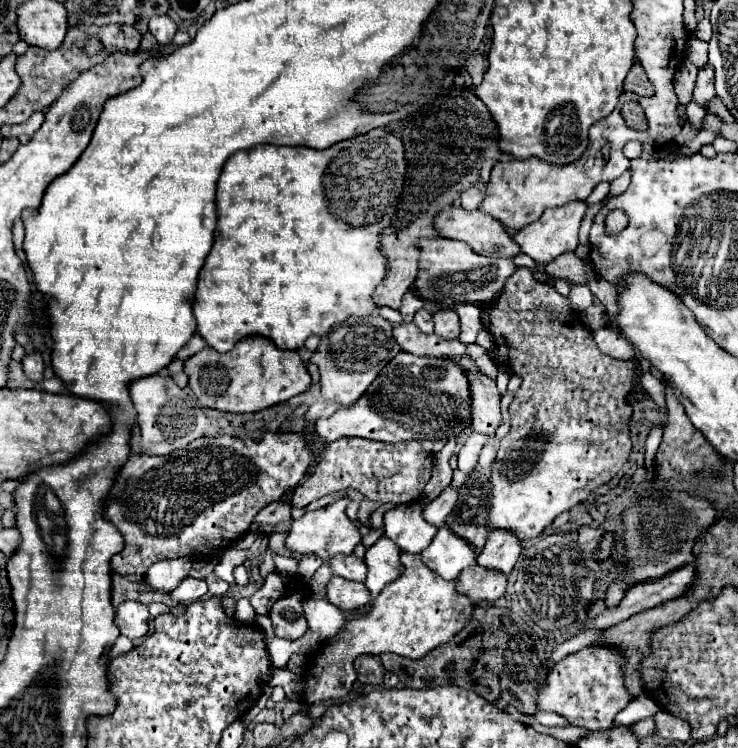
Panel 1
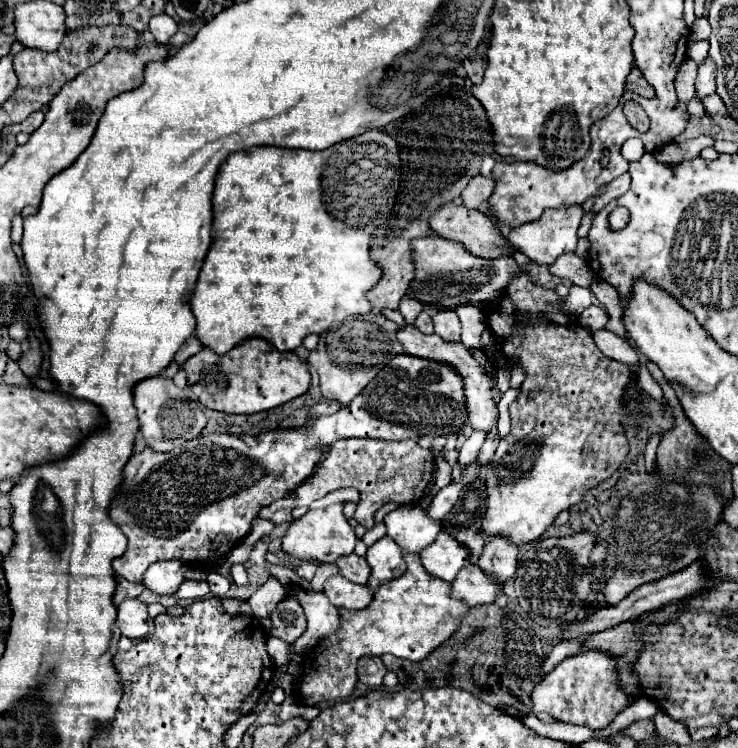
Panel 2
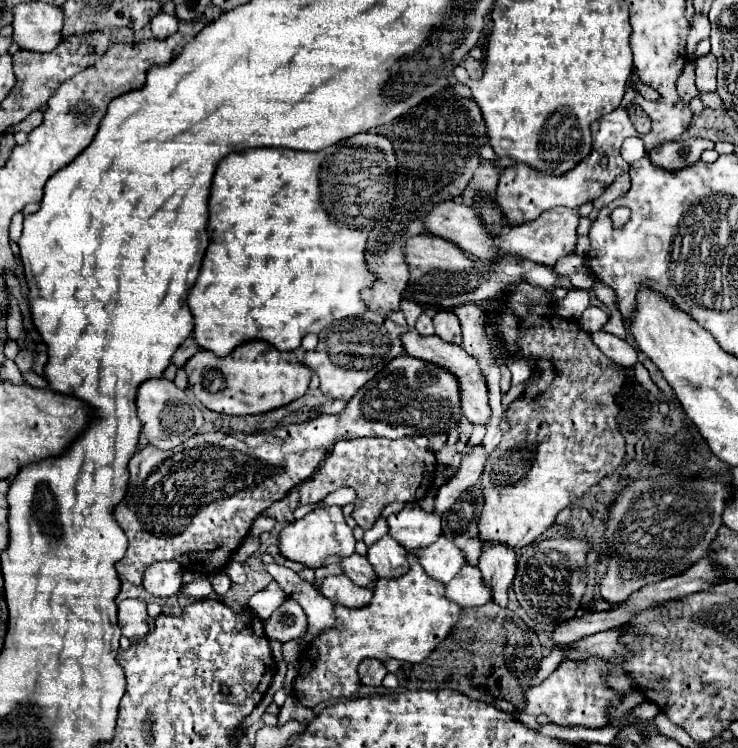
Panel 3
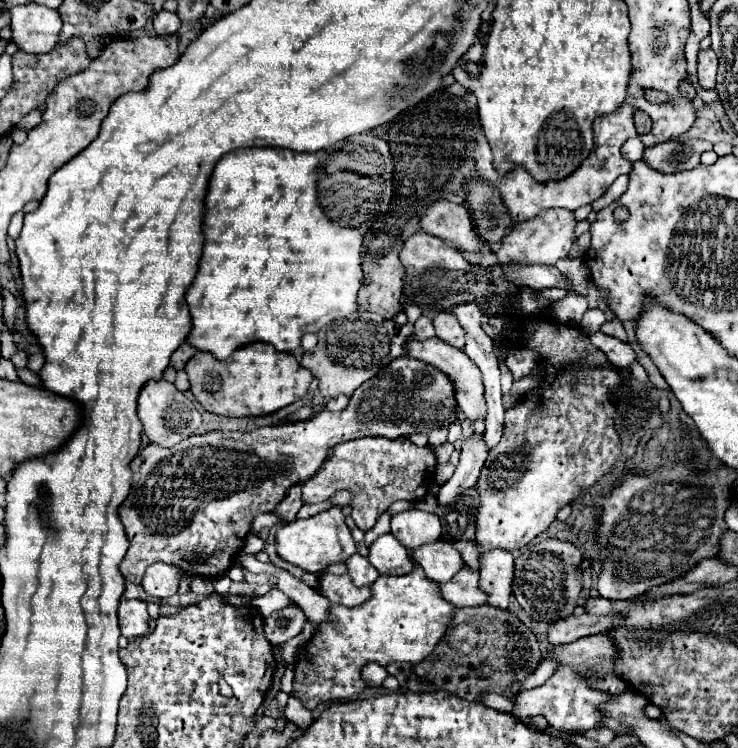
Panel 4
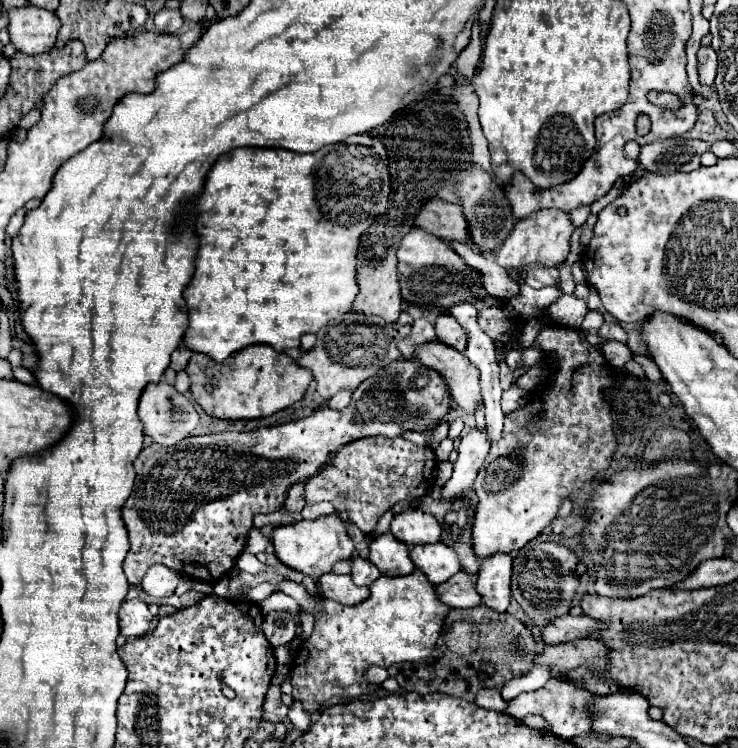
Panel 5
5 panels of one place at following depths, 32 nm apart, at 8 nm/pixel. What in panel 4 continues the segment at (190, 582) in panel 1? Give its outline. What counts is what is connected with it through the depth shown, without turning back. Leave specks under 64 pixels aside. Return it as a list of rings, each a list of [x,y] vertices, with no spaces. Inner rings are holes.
[[[196,576],[196,580],[192,580],[188,592],[194,592],[194,594],[198,594],[198,596],[210,596],[210,594],[212,594],[212,584],[206,582],[206,578]]]

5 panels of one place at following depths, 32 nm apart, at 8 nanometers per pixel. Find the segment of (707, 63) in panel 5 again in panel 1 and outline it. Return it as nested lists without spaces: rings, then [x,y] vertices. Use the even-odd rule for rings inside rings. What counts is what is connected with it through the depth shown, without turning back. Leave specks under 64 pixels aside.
[[[706,64],[702,70],[698,70],[698,80],[696,80],[696,88],[694,88],[694,94],[692,94],[692,100],[708,110],[708,102],[716,96],[714,92],[714,70],[710,64]]]

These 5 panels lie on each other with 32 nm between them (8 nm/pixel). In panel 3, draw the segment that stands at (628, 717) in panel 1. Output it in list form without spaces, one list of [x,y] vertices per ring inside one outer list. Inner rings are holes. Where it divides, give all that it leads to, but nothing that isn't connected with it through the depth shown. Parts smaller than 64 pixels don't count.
[[[644,700],[644,704],[640,704],[640,708],[636,708],[634,716],[640,720],[652,720],[658,712],[660,712],[660,708],[656,704],[652,704],[650,700]]]

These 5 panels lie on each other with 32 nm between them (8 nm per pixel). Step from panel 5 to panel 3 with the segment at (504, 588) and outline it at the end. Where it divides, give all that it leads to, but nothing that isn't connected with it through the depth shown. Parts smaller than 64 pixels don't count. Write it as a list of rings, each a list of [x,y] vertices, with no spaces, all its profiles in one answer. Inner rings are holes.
[[[488,544],[482,550],[478,566],[486,584],[494,590],[494,602],[498,606],[506,606],[506,588],[512,584],[516,572],[516,550],[504,548],[504,544]]]

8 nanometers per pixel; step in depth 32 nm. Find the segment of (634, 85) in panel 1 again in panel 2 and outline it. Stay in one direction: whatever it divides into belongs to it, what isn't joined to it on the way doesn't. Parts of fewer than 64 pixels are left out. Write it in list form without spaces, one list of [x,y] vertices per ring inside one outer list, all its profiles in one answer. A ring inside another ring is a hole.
[[[632,68],[628,78],[626,78],[626,90],[638,92],[644,98],[652,98],[654,96],[654,88],[648,84],[648,80],[644,80],[642,72],[638,68]]]

